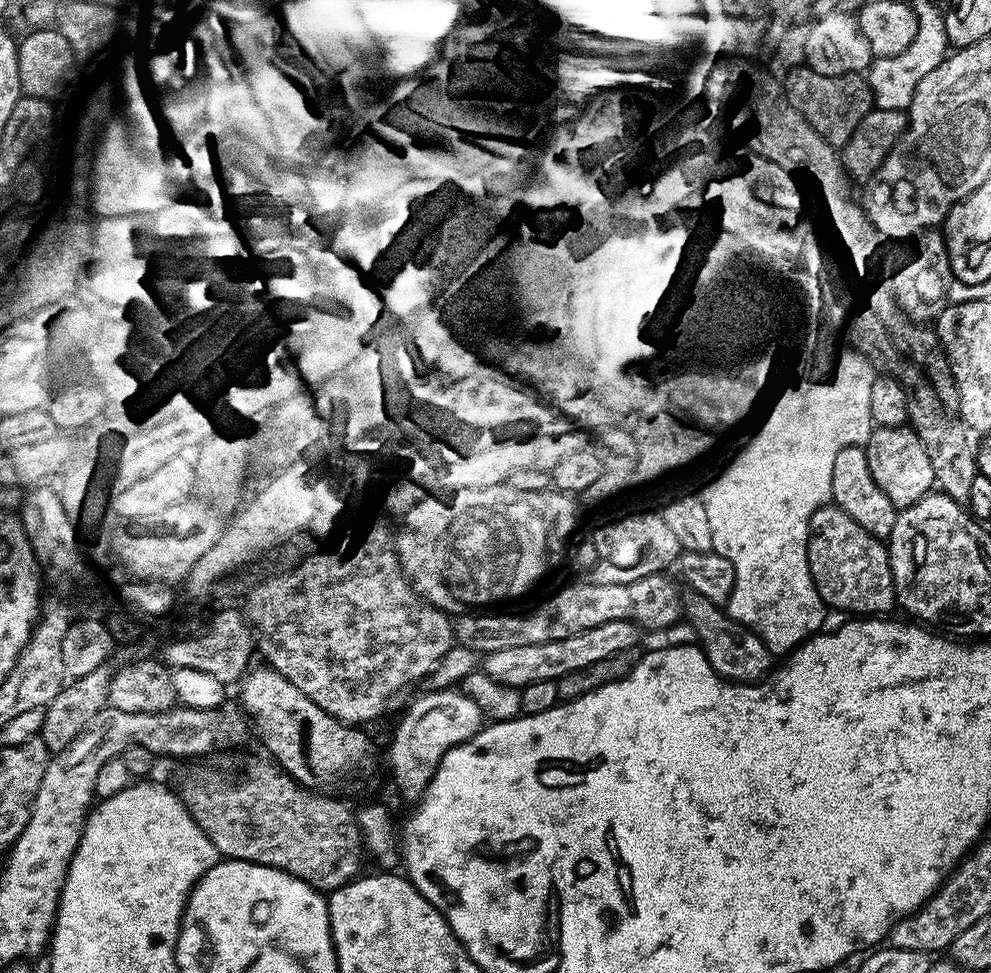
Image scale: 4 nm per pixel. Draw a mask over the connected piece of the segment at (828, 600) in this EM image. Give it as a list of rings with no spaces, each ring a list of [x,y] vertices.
[[[829,502],[812,516],[808,527],[808,565],[814,586],[821,600],[829,609],[837,608],[840,612],[852,612],[856,618],[884,618],[891,608],[897,607],[894,578],[888,561],[888,549],[877,537],[872,536],[854,518]]]

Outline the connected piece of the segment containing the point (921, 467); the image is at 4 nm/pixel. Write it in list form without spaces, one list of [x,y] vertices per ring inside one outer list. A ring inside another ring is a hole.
[[[911,427],[876,428],[866,445],[870,474],[874,474],[874,482],[882,490],[882,494],[898,510],[913,508],[913,506],[929,492],[933,491],[936,483],[934,469],[930,458]]]

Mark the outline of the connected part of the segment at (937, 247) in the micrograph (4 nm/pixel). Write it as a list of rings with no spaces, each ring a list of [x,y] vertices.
[[[925,230],[911,241],[908,253],[904,256],[904,261],[892,272],[890,287],[894,294],[894,302],[899,306],[902,314],[907,320],[913,320],[916,324],[931,325],[950,303],[950,293],[954,283],[954,277],[950,270],[950,254],[946,250],[944,233],[940,230]]]

